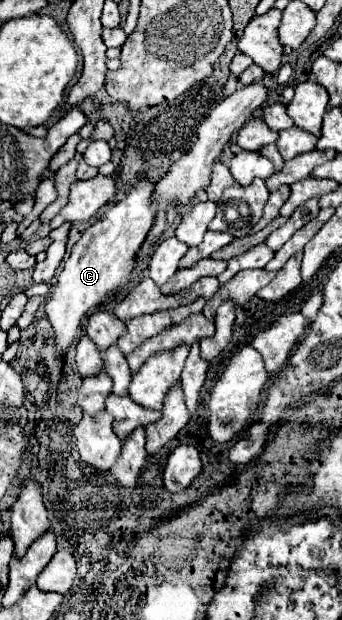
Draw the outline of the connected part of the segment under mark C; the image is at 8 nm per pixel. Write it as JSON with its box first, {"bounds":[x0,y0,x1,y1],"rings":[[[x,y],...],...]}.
{"bounds":[45,178,155,358],"rings":[[[137,178],[131,184],[129,194],[107,208],[105,214],[95,224],[91,224],[73,246],[71,256],[65,260],[57,284],[53,286],[45,306],[49,322],[57,336],[59,358],[63,358],[67,348],[71,346],[79,330],[79,322],[87,314],[87,310],[101,304],[113,290],[129,284],[135,266],[135,254],[155,220],[155,210],[151,208],[155,202],[153,194],[155,184],[149,178]]]}

